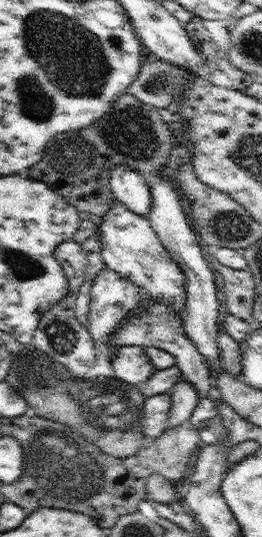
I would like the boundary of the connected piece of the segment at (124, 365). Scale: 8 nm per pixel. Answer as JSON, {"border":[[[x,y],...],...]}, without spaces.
{"border":[[[136,345],[118,346],[117,355],[110,363],[117,378],[136,385],[148,381],[157,370],[145,348]]]}

